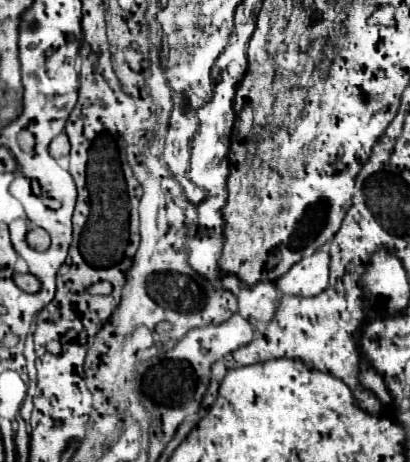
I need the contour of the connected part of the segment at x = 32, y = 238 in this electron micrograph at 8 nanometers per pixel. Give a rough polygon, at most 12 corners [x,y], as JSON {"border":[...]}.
{"border":[[31,226],[27,242],[31,248],[45,252],[51,244],[49,234]]}

